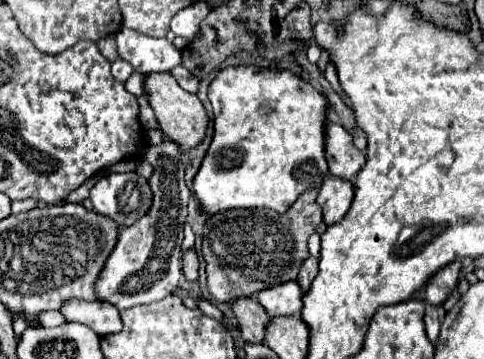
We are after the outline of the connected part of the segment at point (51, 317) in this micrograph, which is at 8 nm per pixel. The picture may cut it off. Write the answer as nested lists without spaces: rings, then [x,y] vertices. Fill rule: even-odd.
[[[46,311],[46,313],[41,313],[37,320],[44,328],[56,327],[64,323],[64,317],[60,315],[60,311]]]

